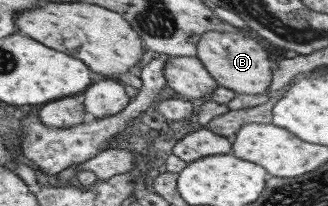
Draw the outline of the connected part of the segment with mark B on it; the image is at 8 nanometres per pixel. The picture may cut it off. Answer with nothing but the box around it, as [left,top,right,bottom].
[195,31,271,94]

